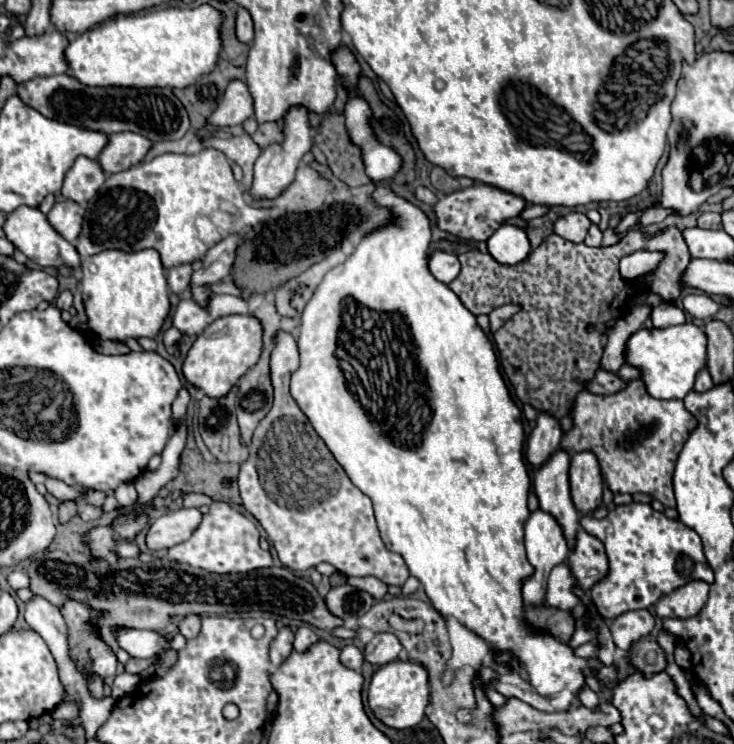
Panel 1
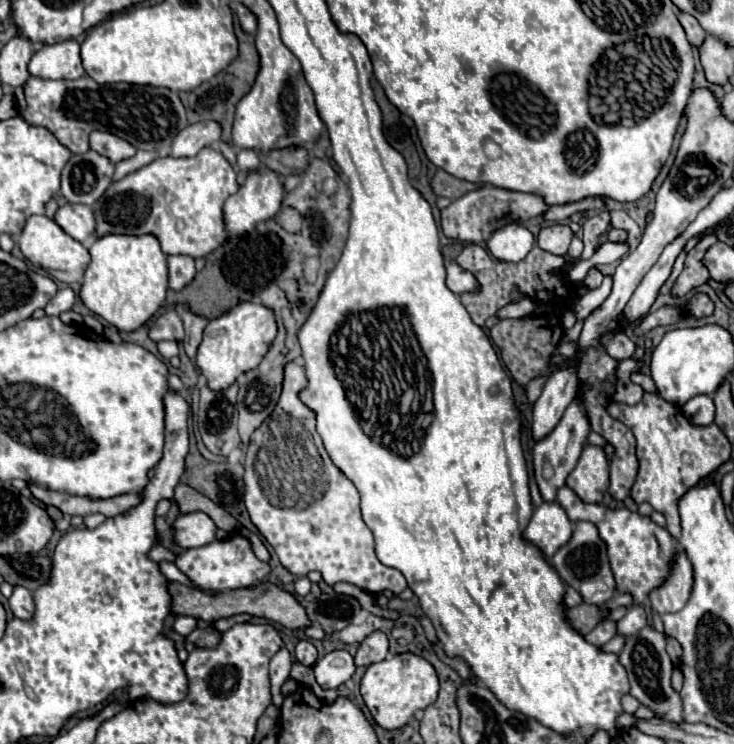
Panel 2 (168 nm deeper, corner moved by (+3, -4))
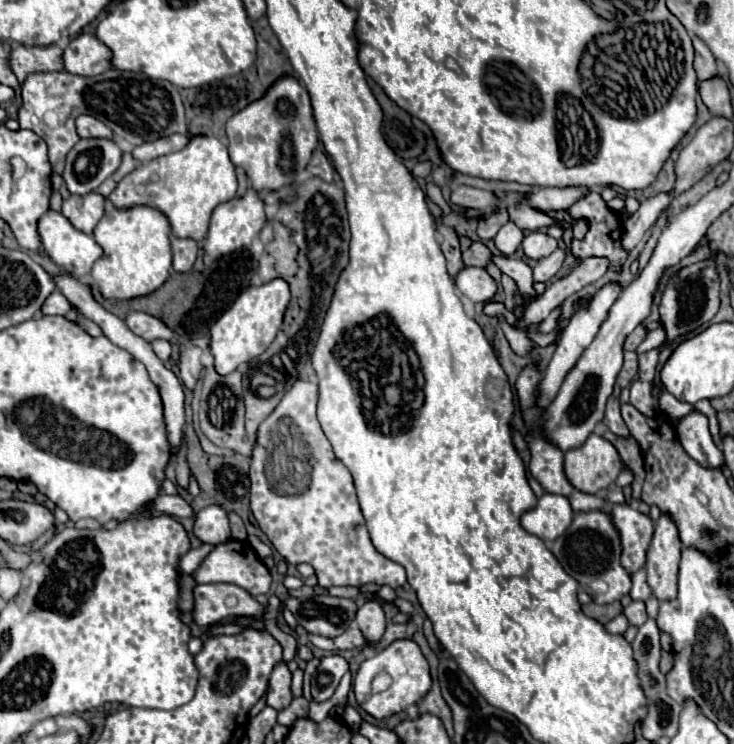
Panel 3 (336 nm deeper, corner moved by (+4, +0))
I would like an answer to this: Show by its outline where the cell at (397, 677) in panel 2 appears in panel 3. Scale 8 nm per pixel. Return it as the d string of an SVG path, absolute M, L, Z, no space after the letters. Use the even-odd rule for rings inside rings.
M396 640L388 648L376 652L374 656L370 656L368 660L364 660L360 664L360 670L358 670L356 678L354 678L354 692L356 692L356 700L358 700L360 708L366 710L376 720L394 716L394 714L404 712L406 708L418 704L428 694L428 688L432 688L430 666L428 666L426 658L422 656L418 644L412 642L412 640ZM380 672L390 674L392 684L384 692L372 692L370 684Z

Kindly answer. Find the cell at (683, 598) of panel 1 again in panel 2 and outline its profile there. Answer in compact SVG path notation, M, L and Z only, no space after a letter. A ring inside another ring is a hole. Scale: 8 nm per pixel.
M677 554L671 562L671 572L667 580L657 586L651 594L651 608L659 614L665 612L679 612L689 600L689 592L693 588L693 568L685 554Z

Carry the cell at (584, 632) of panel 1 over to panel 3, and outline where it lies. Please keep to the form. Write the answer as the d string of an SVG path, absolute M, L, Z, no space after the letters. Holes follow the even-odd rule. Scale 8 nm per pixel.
M618 614L618 616L612 618L610 622L606 622L604 628L606 628L610 634L624 634L626 628L628 628L628 620L626 620L624 614Z

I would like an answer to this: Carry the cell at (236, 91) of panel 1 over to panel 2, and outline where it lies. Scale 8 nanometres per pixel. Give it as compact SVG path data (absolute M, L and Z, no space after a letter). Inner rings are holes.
M213 120L201 124L189 124L175 136L171 144L171 156L173 158L195 156L203 146L211 146L219 138L221 138L221 126L213 124Z

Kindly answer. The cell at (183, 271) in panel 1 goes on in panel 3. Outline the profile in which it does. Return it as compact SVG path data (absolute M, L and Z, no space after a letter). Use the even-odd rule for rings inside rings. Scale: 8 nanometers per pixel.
M172 238L172 256L174 256L174 262L172 262L172 268L174 272L188 272L192 270L194 262L196 262L196 250L198 250L198 244L190 238Z

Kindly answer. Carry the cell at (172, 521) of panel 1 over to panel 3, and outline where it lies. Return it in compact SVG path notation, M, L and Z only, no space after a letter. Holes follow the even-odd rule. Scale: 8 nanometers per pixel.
M206 506L194 514L194 536L204 544L220 544L230 540L228 514L218 506Z

